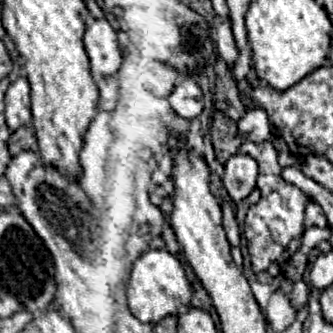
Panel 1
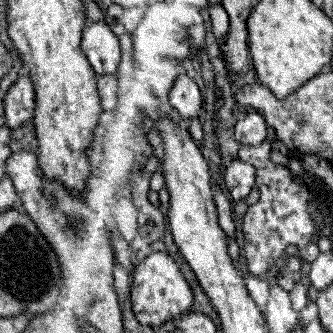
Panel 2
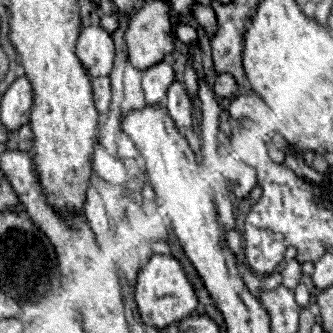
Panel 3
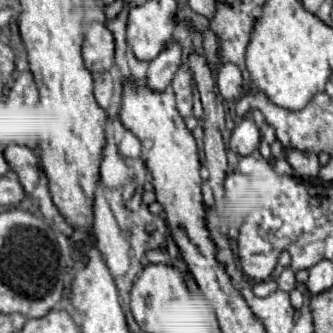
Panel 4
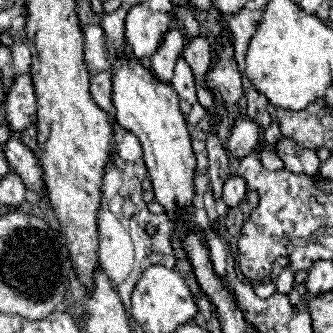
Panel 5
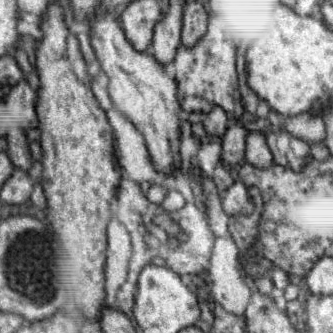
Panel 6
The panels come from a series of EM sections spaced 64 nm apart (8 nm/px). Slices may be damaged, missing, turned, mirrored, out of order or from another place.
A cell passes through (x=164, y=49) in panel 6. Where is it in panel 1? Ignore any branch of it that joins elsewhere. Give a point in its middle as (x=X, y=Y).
(x=161, y=77)

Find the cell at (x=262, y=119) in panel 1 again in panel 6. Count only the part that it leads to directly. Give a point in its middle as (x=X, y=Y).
(x=234, y=141)

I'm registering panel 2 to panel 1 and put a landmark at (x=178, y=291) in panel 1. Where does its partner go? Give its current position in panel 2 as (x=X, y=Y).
(x=177, y=293)

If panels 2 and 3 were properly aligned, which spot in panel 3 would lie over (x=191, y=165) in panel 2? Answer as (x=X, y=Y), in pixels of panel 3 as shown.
(x=188, y=178)

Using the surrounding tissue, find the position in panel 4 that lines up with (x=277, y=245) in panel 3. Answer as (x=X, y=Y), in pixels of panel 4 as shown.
(x=272, y=250)

